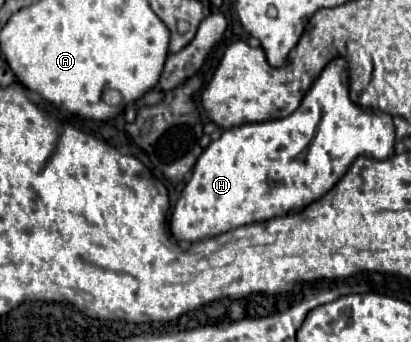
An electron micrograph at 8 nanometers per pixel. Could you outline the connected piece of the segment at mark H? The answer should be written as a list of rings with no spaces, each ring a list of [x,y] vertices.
[[[333,59],[313,87],[303,97],[299,109],[283,119],[273,119],[265,123],[247,123],[227,129],[217,141],[213,141],[197,159],[193,175],[187,181],[175,209],[171,215],[171,235],[181,241],[199,241],[225,233],[229,229],[259,223],[265,219],[287,215],[289,211],[299,211],[309,203],[321,199],[325,191],[331,191],[349,169],[355,157],[365,155],[373,159],[389,159],[395,153],[395,125],[387,113],[367,111],[357,107],[349,99],[349,73],[347,61]]]

